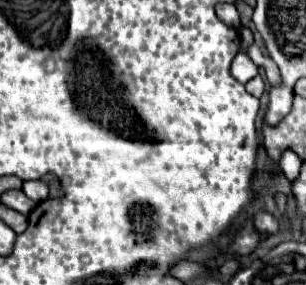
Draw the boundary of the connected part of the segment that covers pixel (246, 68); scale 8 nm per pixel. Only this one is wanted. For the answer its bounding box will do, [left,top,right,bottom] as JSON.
[231,49,259,83]

